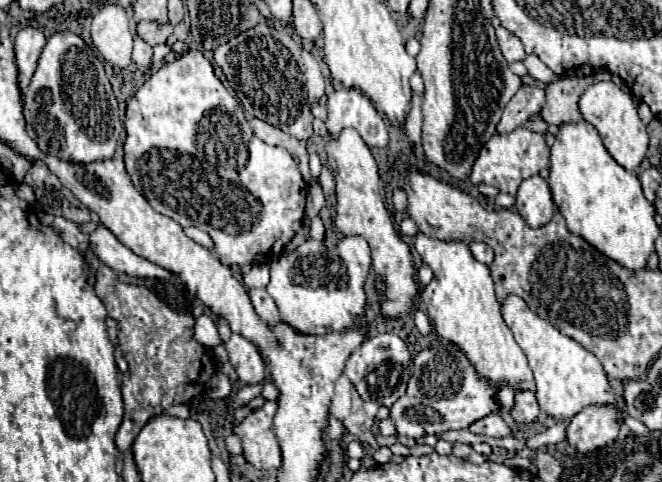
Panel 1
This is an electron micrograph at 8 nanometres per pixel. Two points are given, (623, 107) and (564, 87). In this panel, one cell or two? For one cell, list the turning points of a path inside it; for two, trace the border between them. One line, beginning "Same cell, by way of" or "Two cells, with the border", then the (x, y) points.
Two cells, with the border (582, 119), (578, 103), (583, 92), (589, 86), (597, 84), (597, 82), (610, 81), (626, 89)

